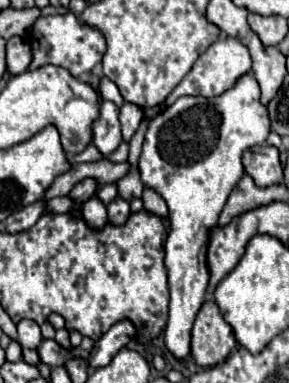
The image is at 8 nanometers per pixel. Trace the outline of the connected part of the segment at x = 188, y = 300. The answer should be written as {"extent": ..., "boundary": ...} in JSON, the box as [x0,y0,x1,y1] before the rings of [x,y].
{"extent":[140,74,270,358],"boundary":[[[252,74],[216,98],[178,98],[148,122],[140,154],[140,178],[146,188],[158,192],[168,206],[170,232],[164,244],[164,266],[168,270],[170,314],[164,330],[166,348],[176,358],[190,354],[190,328],[204,302],[208,286],[208,238],[230,192],[244,176],[244,150],[264,144],[270,118],[260,104],[260,88]]]}

